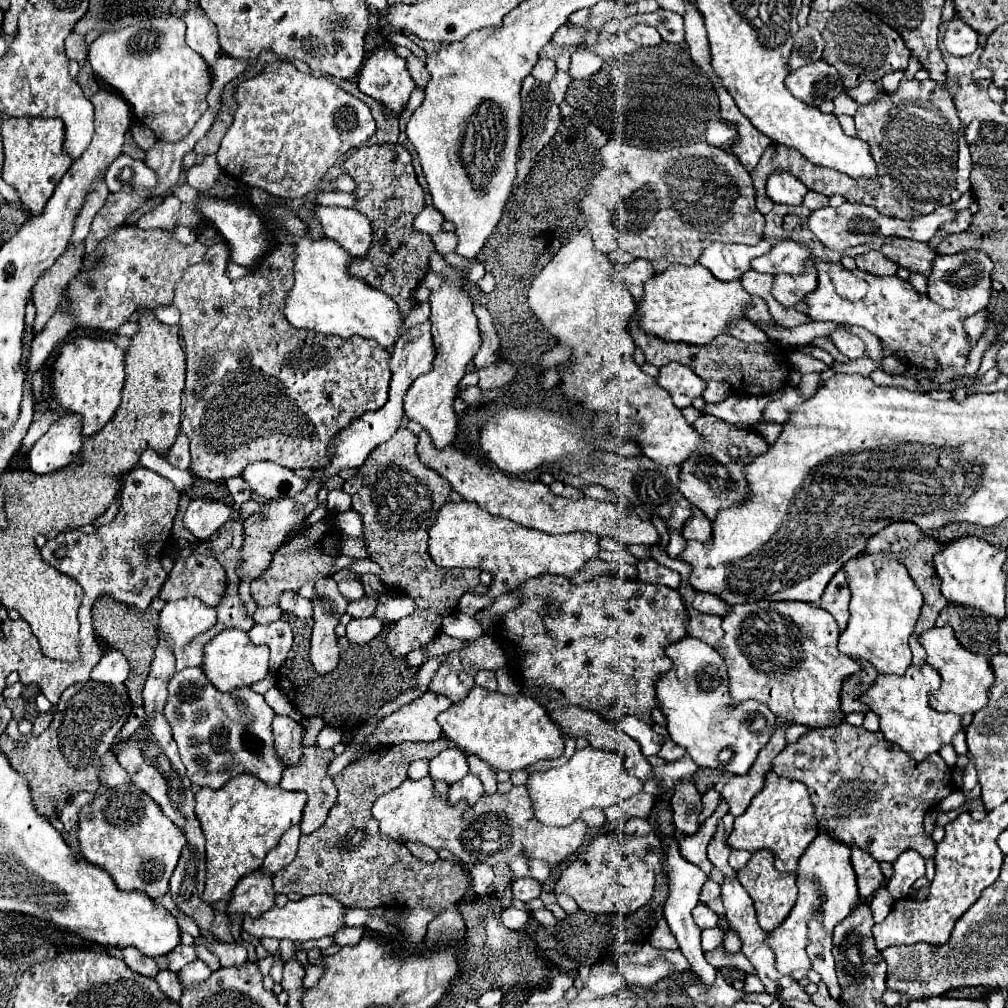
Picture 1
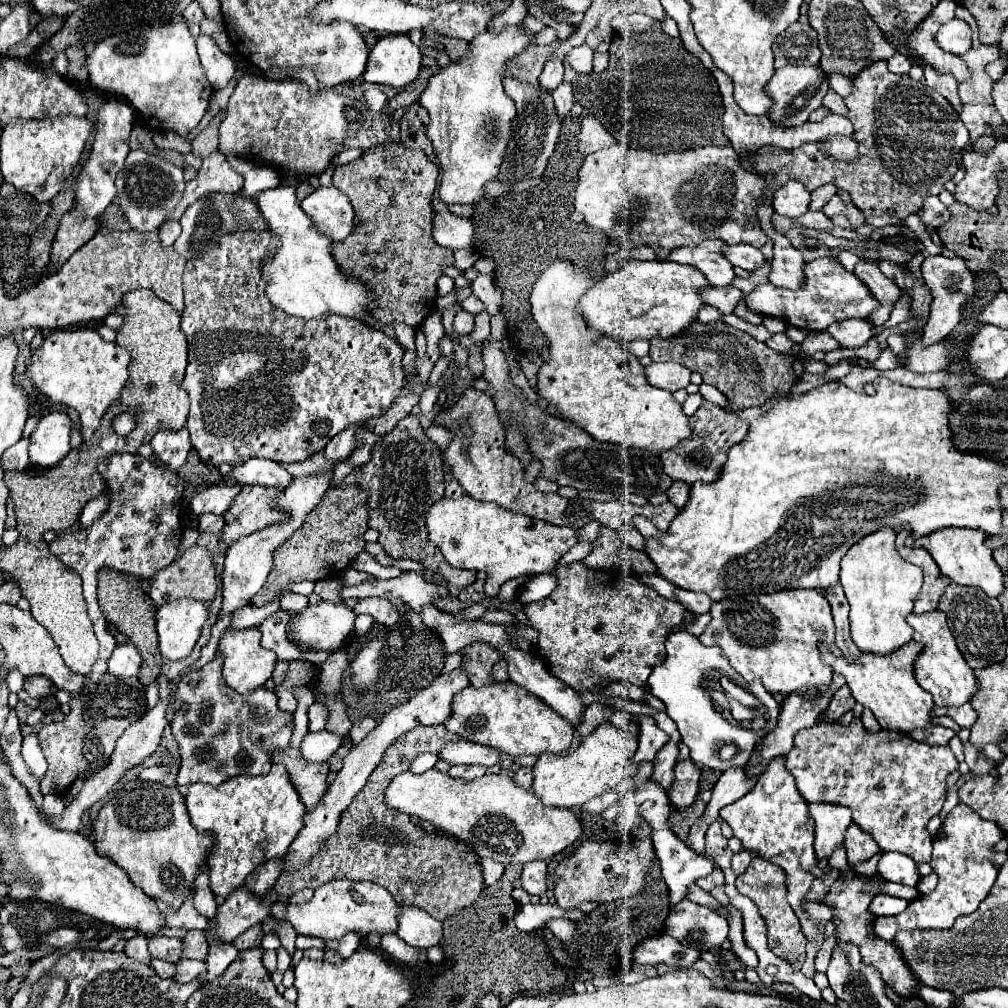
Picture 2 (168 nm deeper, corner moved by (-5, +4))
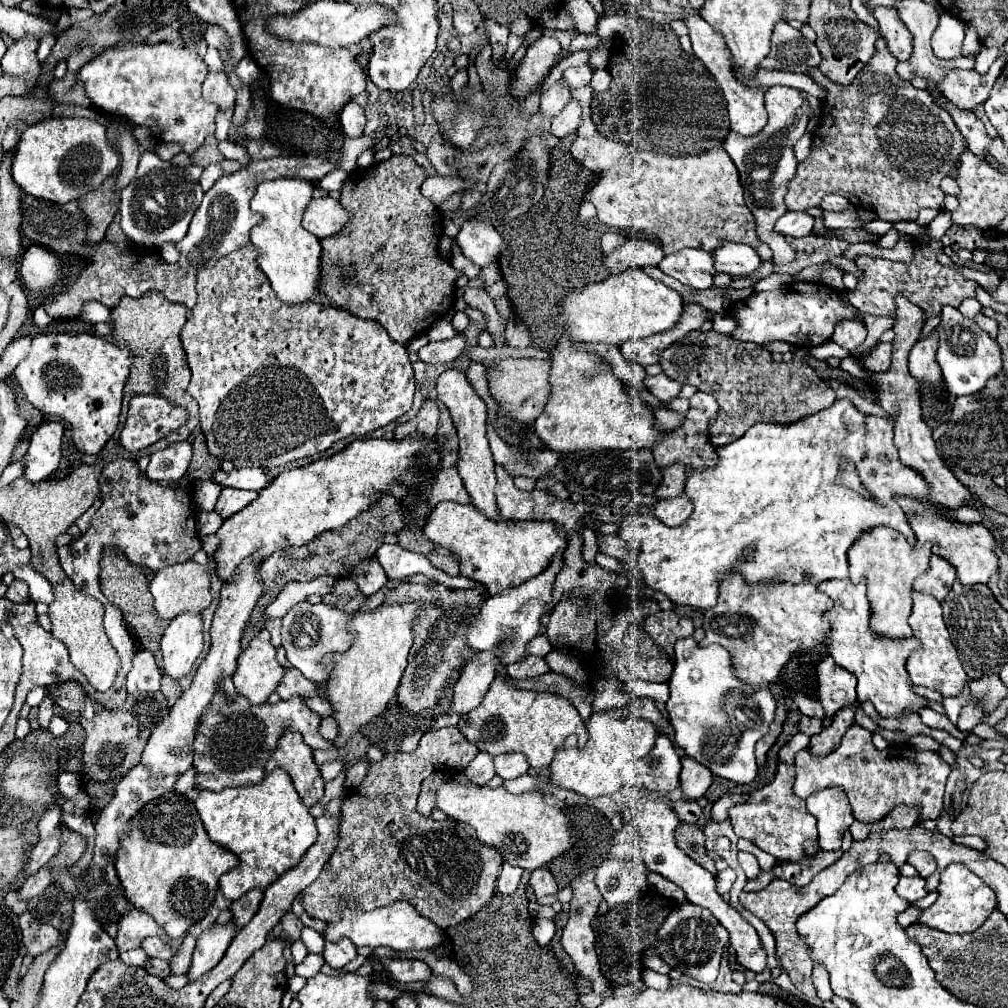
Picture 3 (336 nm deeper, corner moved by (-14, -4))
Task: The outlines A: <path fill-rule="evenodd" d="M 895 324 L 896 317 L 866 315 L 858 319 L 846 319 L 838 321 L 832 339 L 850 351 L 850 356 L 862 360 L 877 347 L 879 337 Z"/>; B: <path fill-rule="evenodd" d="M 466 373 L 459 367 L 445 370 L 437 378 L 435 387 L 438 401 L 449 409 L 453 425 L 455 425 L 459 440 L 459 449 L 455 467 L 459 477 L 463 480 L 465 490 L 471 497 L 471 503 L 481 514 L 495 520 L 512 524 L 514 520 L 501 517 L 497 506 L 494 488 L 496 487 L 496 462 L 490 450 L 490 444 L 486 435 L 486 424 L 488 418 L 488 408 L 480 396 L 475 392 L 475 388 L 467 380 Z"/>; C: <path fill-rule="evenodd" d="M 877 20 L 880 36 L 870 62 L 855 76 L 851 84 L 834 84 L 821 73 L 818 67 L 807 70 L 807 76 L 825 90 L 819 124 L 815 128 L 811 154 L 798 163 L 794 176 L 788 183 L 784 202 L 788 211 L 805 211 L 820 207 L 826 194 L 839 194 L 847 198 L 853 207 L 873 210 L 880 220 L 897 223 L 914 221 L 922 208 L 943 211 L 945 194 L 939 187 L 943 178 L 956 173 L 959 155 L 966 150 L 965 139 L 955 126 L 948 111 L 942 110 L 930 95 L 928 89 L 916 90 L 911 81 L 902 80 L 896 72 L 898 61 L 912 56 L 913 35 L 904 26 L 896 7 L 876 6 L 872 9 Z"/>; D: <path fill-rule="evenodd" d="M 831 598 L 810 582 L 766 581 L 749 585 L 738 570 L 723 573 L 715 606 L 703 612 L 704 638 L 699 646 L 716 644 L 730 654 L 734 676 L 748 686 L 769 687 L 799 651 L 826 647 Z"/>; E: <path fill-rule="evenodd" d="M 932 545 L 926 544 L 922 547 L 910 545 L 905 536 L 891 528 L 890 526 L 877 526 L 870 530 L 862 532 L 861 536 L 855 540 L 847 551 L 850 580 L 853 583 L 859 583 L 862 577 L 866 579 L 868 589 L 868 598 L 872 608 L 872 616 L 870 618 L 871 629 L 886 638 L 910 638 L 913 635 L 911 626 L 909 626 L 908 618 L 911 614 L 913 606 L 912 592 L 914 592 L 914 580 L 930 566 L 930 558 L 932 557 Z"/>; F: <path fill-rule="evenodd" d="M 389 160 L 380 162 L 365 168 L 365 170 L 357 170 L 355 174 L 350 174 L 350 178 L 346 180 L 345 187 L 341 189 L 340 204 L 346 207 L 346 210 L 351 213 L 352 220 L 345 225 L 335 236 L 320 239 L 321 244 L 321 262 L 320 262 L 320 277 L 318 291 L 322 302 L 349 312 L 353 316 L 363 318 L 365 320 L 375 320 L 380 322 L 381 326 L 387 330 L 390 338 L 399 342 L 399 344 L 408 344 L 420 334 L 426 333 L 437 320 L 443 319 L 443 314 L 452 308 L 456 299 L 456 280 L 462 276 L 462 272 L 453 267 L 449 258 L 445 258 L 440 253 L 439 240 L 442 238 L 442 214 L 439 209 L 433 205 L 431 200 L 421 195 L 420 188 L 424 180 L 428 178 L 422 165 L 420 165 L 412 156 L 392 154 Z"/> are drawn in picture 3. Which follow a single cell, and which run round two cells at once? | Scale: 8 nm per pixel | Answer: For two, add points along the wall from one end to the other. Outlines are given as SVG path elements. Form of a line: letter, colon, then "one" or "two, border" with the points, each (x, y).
A: two, border (861, 318), (866, 335), (861, 343), (850, 351)
B: one
C: two, border (879, 36), (886, 43), (888, 51), (897, 61)
D: one
E: one
F: one

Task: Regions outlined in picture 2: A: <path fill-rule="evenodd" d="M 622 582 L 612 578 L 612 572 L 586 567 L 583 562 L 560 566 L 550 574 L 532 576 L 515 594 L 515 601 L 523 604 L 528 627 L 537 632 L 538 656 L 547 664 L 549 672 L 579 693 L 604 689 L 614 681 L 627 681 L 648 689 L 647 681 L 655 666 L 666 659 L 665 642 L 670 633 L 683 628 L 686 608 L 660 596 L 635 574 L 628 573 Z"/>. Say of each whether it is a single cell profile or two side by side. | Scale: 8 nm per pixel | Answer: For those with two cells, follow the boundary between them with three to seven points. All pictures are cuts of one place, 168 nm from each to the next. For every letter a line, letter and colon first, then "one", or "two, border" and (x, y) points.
A: two, border (553, 573), (552, 575), (556, 583), (551, 592), (542, 599), (523, 605)

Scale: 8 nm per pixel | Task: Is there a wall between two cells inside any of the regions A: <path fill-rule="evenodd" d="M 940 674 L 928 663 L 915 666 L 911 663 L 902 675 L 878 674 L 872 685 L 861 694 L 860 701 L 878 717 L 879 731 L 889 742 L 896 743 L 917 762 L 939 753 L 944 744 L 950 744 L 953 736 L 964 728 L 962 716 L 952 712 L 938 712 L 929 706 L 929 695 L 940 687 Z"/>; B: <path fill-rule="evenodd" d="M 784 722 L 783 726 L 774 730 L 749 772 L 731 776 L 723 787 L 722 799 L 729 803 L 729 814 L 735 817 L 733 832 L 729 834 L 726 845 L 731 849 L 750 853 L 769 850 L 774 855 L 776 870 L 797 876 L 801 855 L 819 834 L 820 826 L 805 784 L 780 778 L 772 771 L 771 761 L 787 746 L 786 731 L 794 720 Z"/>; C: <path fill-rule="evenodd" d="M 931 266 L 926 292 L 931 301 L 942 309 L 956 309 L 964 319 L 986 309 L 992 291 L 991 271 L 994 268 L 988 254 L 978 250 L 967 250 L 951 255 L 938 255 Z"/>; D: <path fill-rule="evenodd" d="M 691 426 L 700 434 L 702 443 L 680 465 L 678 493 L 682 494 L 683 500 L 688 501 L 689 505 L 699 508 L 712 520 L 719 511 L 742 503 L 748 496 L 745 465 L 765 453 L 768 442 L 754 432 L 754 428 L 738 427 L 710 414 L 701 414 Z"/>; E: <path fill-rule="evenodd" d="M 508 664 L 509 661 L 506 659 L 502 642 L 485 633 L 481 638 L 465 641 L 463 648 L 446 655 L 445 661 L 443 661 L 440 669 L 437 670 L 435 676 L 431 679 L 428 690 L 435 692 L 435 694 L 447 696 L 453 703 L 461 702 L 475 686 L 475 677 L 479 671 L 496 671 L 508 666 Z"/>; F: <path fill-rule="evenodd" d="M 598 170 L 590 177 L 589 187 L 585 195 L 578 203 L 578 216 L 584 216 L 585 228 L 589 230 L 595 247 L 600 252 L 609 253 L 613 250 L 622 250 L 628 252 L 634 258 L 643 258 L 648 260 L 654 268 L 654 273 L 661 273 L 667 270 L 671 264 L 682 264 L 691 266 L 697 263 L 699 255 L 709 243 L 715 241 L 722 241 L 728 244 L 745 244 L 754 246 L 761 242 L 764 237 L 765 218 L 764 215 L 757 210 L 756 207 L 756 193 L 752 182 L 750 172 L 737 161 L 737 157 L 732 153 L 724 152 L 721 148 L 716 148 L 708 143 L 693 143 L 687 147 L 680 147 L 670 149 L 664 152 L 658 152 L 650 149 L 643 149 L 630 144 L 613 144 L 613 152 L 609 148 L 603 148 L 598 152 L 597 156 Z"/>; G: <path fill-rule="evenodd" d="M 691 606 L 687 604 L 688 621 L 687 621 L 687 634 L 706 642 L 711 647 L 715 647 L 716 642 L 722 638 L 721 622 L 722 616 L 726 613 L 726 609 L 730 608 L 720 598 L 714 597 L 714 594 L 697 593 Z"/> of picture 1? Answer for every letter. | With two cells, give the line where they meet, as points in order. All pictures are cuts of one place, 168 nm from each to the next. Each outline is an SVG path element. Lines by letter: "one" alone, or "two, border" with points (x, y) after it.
A: one
B: two, border (771, 771), (764, 776), (764, 782), (760, 789), (748, 802), (744, 810), (735, 817)
C: one
D: one
E: one
F: one
G: two, border (692, 604), (699, 611), (713, 613), (721, 617)

